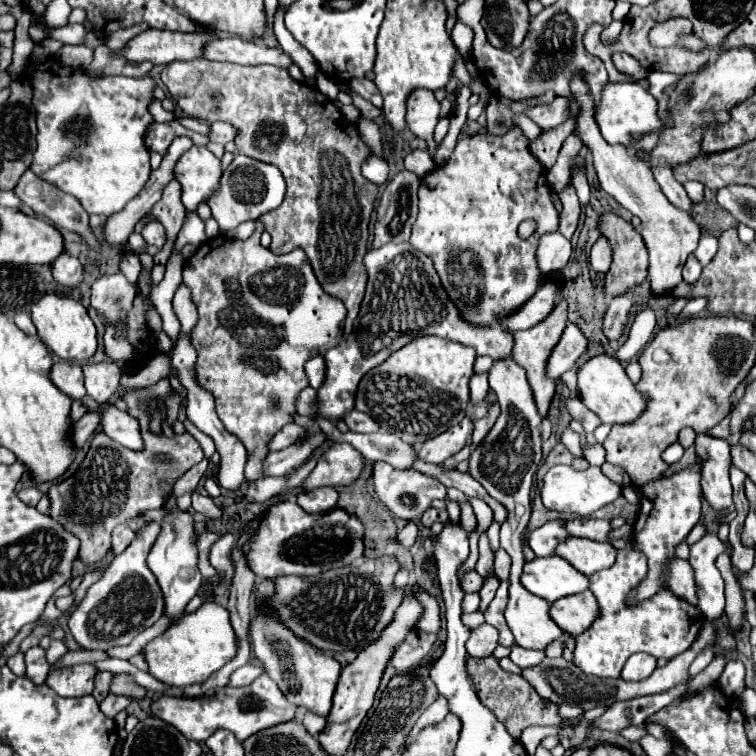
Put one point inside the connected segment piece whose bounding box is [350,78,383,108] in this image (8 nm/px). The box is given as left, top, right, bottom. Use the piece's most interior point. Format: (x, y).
(366, 88)

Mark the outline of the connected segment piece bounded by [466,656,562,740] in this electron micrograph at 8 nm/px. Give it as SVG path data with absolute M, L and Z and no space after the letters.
M494 656L468 658L466 670L468 670L468 676L472 678L472 684L476 688L476 694L480 698L480 702L488 710L492 710L498 716L498 720L502 720L502 724L508 728L512 738L518 740L520 732L528 726L554 726L554 724L562 722L556 704L550 704L550 702L542 700L536 694L536 690L522 676L502 670Z

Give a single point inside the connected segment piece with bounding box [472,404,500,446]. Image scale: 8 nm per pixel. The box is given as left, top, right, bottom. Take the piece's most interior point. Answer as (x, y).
(483, 426)

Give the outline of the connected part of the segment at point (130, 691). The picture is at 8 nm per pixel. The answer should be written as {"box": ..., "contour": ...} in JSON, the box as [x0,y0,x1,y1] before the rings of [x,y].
{"box":[110,674,148,700],"contour":[[[116,674],[114,680],[112,680],[112,688],[110,688],[114,694],[126,694],[126,696],[132,696],[134,700],[140,700],[144,698],[148,692],[138,686],[128,674]]]}

